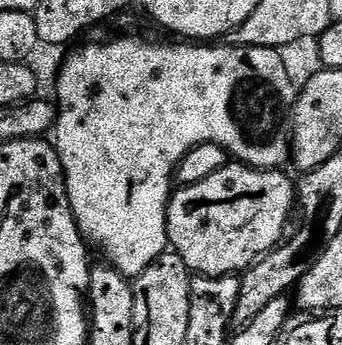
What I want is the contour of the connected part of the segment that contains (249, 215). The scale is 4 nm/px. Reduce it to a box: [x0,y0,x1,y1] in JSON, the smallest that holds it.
[168,164,298,278]

